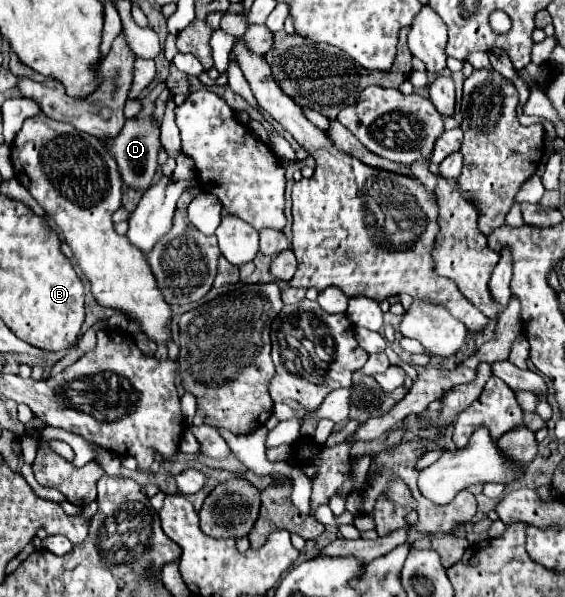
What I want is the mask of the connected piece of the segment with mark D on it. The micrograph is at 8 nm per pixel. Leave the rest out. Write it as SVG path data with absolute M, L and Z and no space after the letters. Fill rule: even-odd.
M127 119L123 131L109 141L109 151L113 153L117 165L119 165L119 173L123 177L123 183L129 189L141 187L147 189L151 187L151 179L157 171L157 151L159 151L159 125L153 125L151 119Z

